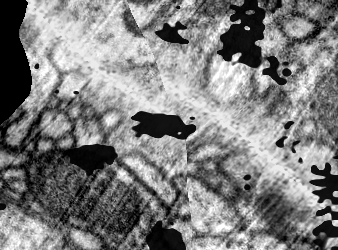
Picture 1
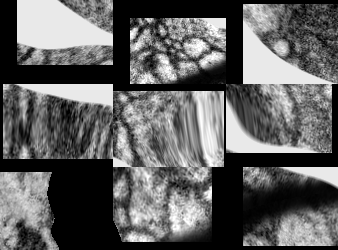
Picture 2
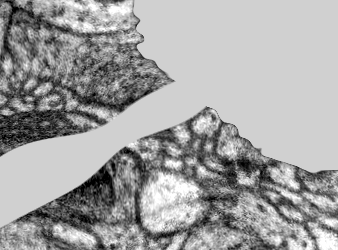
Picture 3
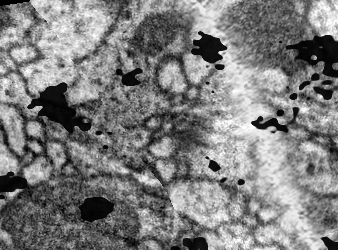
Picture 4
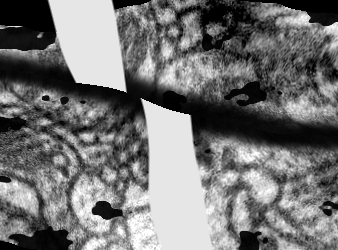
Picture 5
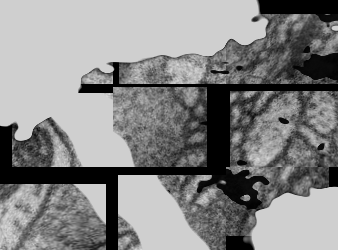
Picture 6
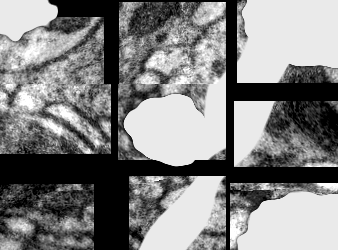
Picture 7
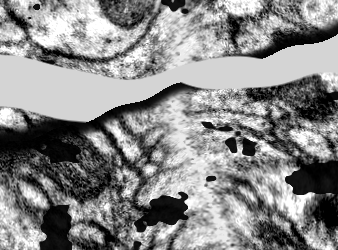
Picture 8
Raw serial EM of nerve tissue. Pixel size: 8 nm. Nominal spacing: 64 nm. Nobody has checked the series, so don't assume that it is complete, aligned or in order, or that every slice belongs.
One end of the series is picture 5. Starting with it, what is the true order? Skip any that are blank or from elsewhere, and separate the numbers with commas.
5, 3, 6, 1, 7, 8, 2, 4

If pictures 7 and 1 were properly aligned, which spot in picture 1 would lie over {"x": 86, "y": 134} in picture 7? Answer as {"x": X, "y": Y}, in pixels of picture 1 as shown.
{"x": 157, "y": 187}

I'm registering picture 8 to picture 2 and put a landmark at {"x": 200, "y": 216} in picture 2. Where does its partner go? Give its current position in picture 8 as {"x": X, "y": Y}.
{"x": 168, "y": 176}

